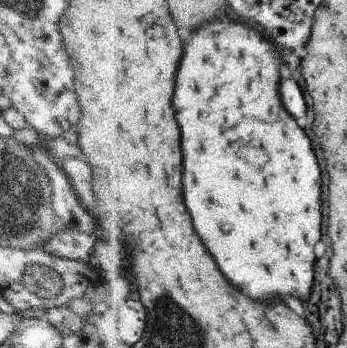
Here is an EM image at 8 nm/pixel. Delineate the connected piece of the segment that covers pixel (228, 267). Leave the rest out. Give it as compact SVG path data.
M224 17L215 23L205 25L193 35L193 41L189 43L189 55L185 57L185 63L181 65L181 83L177 83L177 113L181 115L181 127L185 131L185 201L187 201L187 207L193 213L199 235L205 239L209 251L213 251L227 279L233 281L235 287L245 291L251 299L261 301L261 303L269 303L273 301L273 297L287 299L289 295L299 297L303 301L311 297L313 287L315 287L315 275L317 275L315 245L323 239L323 223L325 223L325 213L323 213L325 195L323 195L323 181L321 181L323 169L319 165L311 137L283 105L279 85L286 74L286 68L281 57L282 55L275 50L269 37L266 37L258 27L236 23Z

